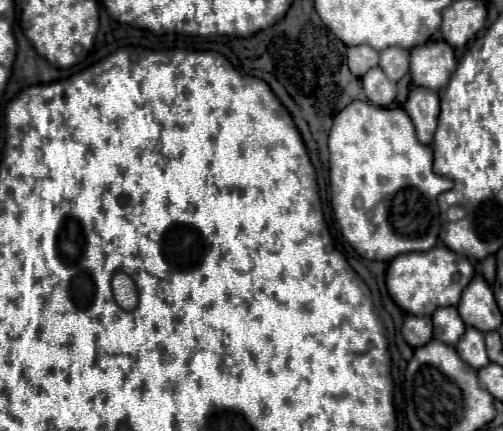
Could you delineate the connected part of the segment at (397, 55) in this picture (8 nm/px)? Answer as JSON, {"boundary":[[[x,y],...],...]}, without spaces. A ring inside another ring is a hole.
{"boundary":[[[390,46],[380,52],[380,68],[392,82],[398,82],[408,72],[408,58],[410,58],[408,50]]]}

